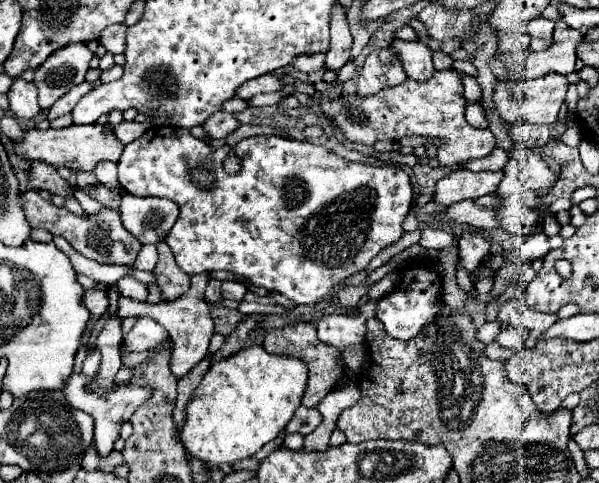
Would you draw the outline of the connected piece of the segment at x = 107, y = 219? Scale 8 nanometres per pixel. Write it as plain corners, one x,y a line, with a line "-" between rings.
24,190
20,192
20,204
24,208
24,214
28,216
28,222
32,228
44,228
52,232
54,236
62,236
68,240
68,244
80,252
86,258
92,258
96,262
110,262
110,264
134,264
134,258
140,250
140,242
132,238
132,234
122,226
120,214
112,208
102,208
100,214
80,218
72,212
68,212
64,206
56,208
50,200
42,200
36,190

